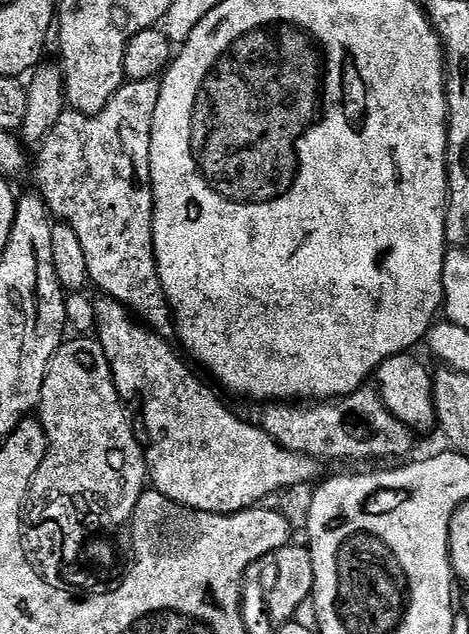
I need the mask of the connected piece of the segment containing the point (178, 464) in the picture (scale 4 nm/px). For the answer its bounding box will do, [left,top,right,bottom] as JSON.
[95,297,320,515]

